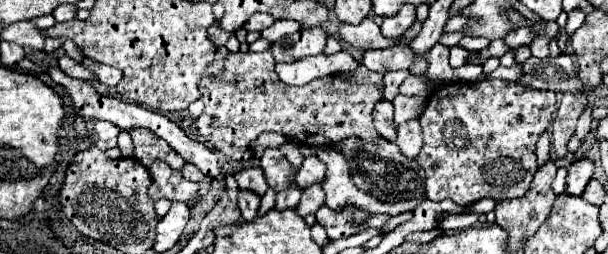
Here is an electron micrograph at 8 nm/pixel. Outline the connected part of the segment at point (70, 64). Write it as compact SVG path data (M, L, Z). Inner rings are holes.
M61 57L59 59L59 69L65 73L65 75L69 75L69 77L75 77L75 79L83 79L83 81L91 81L95 75L93 75L93 71L89 71L85 65L81 65L81 63L77 63L77 61L73 61L71 57Z

